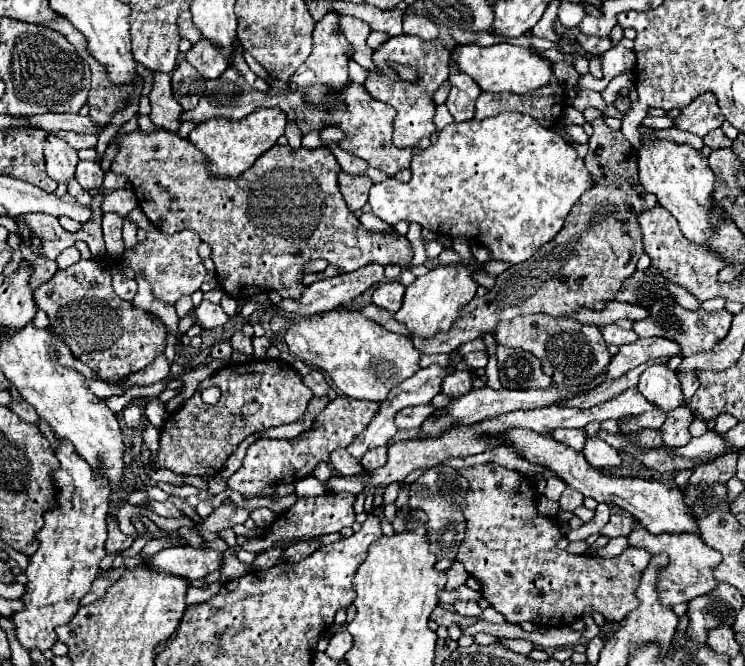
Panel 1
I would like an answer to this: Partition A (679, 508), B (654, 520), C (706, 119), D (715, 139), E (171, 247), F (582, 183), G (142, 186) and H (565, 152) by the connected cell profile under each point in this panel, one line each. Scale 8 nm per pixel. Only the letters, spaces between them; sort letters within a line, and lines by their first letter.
A B
C
D
E
F H
G

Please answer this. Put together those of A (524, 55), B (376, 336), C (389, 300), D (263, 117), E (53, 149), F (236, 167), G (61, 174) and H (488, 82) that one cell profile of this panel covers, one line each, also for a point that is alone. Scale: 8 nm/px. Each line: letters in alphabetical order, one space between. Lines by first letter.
A H
B
C
D F
E G

